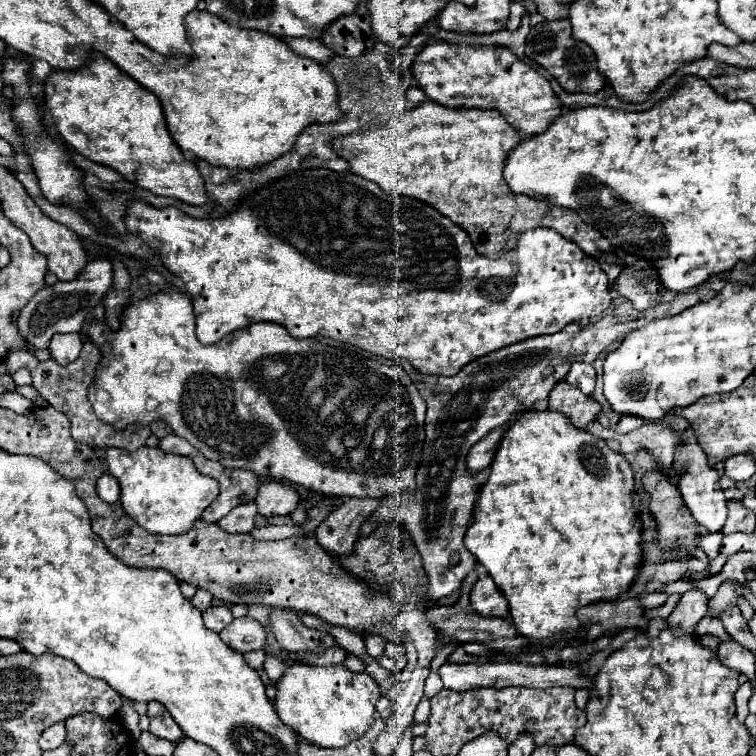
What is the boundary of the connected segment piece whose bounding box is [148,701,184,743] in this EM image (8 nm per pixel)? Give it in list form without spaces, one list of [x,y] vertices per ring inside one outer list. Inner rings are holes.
[[[152,701],[148,703],[148,717],[150,717],[150,727],[148,731],[160,739],[168,739],[172,743],[178,743],[184,733],[180,731],[180,727],[176,727],[176,723],[172,723],[172,715],[168,715],[168,711],[164,711],[164,707],[160,707],[160,703]]]

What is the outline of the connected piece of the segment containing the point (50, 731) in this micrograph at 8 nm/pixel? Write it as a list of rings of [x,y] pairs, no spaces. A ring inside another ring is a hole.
[[[56,723],[52,727],[48,727],[42,735],[40,735],[40,747],[44,751],[48,749],[56,749],[58,745],[62,745],[66,741],[66,727],[64,723]]]

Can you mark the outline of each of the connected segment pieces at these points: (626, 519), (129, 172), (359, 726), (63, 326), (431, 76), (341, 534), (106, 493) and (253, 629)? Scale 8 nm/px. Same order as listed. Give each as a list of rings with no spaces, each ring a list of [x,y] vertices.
[[[524,411],[500,441],[490,477],[478,493],[464,545],[488,569],[496,587],[508,599],[510,617],[522,637],[542,639],[570,631],[572,637],[584,639],[588,631],[580,631],[576,611],[584,605],[616,601],[638,575],[644,559],[638,507],[634,473],[624,455],[608,449],[604,439],[574,427],[560,413]]]
[[[98,53],[88,63],[88,67],[78,71],[56,71],[46,79],[44,85],[46,85],[46,107],[54,117],[56,129],[68,143],[68,147],[72,147],[76,153],[84,155],[86,159],[98,165],[112,167],[114,171],[122,173],[126,181],[136,183],[138,187],[152,191],[156,195],[174,197],[190,205],[204,205],[208,201],[204,191],[204,179],[198,167],[192,161],[188,163],[180,147],[172,141],[156,95],[140,87],[140,83],[136,83],[130,75],[120,71],[110,59]]]
[[[290,661],[286,675],[278,681],[274,707],[282,723],[292,727],[302,739],[316,747],[334,749],[348,745],[368,731],[378,697],[378,683],[368,673],[352,673],[342,665],[312,667]]]
[[[106,259],[90,261],[74,281],[58,281],[42,287],[20,311],[18,331],[28,347],[46,349],[54,333],[80,331],[86,319],[86,305],[98,305],[112,285],[112,265]]]
[[[430,39],[416,55],[414,77],[428,99],[444,107],[480,107],[496,109],[524,137],[540,135],[556,115],[562,115],[562,103],[550,83],[506,47],[468,47]]]
[[[348,499],[338,509],[334,509],[316,529],[316,539],[322,549],[332,557],[352,555],[354,541],[358,537],[360,525],[376,511],[380,499]]]
[[[104,473],[104,475],[98,479],[96,491],[98,491],[100,499],[104,499],[106,503],[116,503],[116,501],[120,499],[120,485],[118,485],[118,481],[116,481],[112,475],[108,475],[108,473]]]
[[[240,617],[234,619],[232,625],[224,627],[224,631],[220,631],[220,639],[234,651],[238,653],[248,653],[248,651],[258,651],[264,649],[266,643],[266,627],[262,623],[258,623],[252,617]]]

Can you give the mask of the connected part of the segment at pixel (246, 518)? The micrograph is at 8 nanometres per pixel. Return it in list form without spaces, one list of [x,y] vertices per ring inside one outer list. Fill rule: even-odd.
[[[244,503],[244,505],[238,505],[236,509],[232,509],[228,515],[224,515],[218,525],[228,531],[228,533],[250,533],[256,525],[256,503]]]

